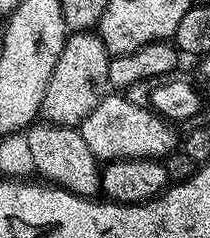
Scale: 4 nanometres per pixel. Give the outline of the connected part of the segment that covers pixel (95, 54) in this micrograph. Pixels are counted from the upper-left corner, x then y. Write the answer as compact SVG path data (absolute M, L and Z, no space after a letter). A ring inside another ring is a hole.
M70 32L66 38L66 45L56 58L56 70L52 70L52 78L48 78L48 90L44 90L41 119L47 124L59 124L65 128L78 128L92 110L107 95L108 66L111 55L107 52L102 37L89 32Z

